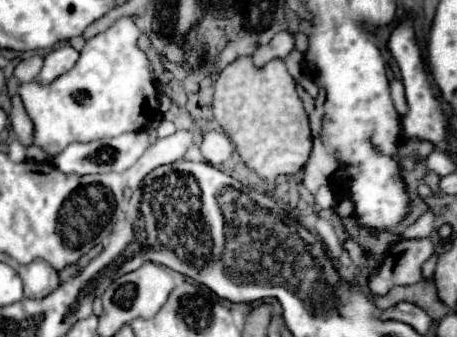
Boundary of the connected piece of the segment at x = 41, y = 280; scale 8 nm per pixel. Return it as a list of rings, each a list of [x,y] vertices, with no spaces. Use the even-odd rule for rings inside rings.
[[[42,259],[32,261],[30,265],[16,263],[16,269],[24,283],[24,295],[30,299],[44,299],[60,285],[58,273]]]

